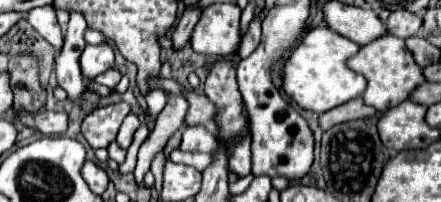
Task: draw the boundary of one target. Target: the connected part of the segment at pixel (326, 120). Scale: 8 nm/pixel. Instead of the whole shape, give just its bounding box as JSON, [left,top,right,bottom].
[319,97,377,129]

